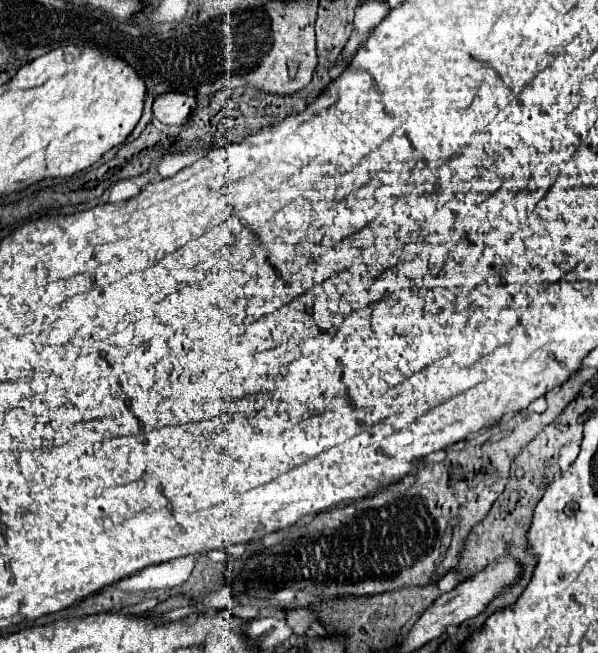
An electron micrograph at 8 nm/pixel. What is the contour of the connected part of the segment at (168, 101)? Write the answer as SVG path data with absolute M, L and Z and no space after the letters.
M167 91L153 101L153 115L163 125L185 125L195 109L195 97L179 91Z

